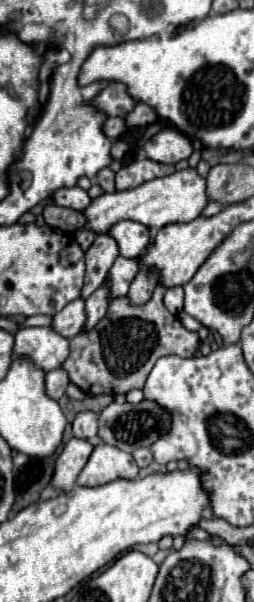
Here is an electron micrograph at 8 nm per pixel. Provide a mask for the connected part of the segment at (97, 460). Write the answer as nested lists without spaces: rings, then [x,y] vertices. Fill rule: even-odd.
[[[102,443],[94,447],[76,483],[84,487],[98,487],[114,479],[134,479],[136,475],[138,475],[138,465],[130,453]]]

